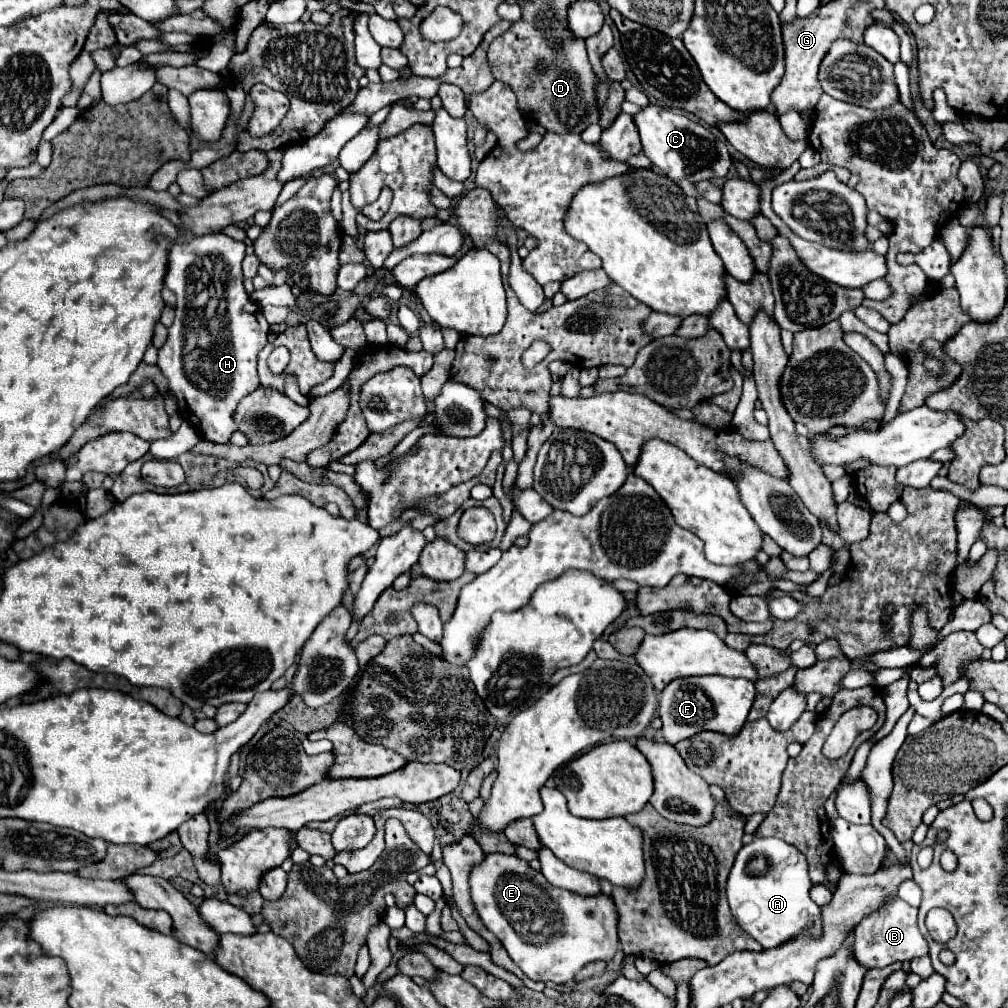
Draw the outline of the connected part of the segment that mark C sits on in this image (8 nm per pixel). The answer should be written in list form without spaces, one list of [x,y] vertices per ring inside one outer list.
[[[647,105],[641,113],[635,115],[635,125],[641,135],[641,145],[645,155],[653,161],[655,167],[667,173],[671,179],[687,179],[699,183],[705,179],[723,179],[731,169],[731,155],[727,145],[717,141],[711,131],[691,121],[685,113],[663,109],[659,105]]]

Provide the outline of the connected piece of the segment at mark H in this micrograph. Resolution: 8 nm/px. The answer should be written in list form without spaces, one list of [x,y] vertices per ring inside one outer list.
[[[197,237],[171,247],[169,271],[165,275],[165,287],[177,295],[177,309],[175,321],[169,327],[169,337],[159,349],[157,367],[167,377],[169,391],[179,401],[179,415],[191,423],[203,435],[203,439],[213,443],[229,443],[231,435],[237,431],[233,415],[239,401],[259,387],[257,355],[267,345],[269,333],[269,325],[259,325],[255,317],[259,307],[243,289],[243,257],[245,245],[231,237]]]

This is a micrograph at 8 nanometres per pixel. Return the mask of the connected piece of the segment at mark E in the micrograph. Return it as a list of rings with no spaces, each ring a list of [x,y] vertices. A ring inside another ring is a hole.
[[[503,853],[485,855],[485,861],[481,865],[475,865],[475,869],[471,869],[469,879],[471,879],[471,897],[483,925],[493,935],[497,935],[497,939],[503,943],[515,965],[533,981],[563,983],[563,977],[575,977],[575,973],[589,961],[599,959],[609,961],[619,947],[617,907],[613,905],[613,899],[609,899],[607,895],[579,897],[571,891],[553,887],[541,875],[541,871],[531,869],[527,861]]]

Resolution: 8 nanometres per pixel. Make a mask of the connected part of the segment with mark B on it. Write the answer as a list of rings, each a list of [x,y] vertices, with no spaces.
[[[893,899],[891,903],[887,903],[879,911],[865,917],[855,927],[853,953],[855,953],[855,959],[867,969],[887,967],[891,963],[905,963],[915,957],[927,955],[927,951],[929,951],[927,941],[917,927],[917,909],[901,899]]]

